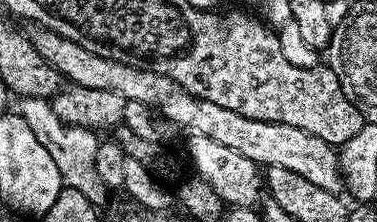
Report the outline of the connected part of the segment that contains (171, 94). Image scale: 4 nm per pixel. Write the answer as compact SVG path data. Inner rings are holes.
M35 25L31 30L34 31L29 31L28 37L36 52L40 52L40 56L44 56L44 60L48 60L48 64L52 64L52 68L56 68L56 72L61 74L67 83L84 88L100 88L104 92L117 92L124 96L127 102L140 100L161 117L163 114L168 121L175 122L194 134L208 136L208 140L216 140L216 144L224 144L224 148L232 148L232 152L240 152L240 156L248 156L248 160L258 163L259 167L289 168L290 171L304 176L304 180L312 180L312 184L317 184L328 192L336 195L343 193L342 172L338 168L338 150L320 140L320 136L304 132L304 128L292 128L292 124L265 122L240 116L240 112L232 112L232 108L220 108L220 104L212 104L212 100L192 96L168 76L160 76L160 72L137 70L135 66L96 56L96 52L80 48L80 44L44 26Z

